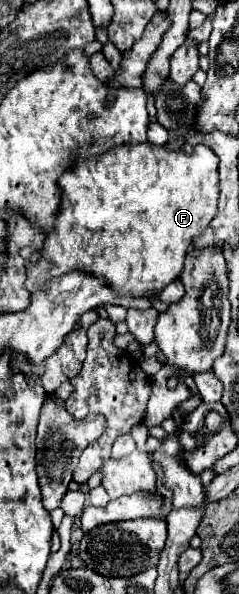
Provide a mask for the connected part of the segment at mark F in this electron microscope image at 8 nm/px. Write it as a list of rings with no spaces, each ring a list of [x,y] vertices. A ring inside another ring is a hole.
[[[148,141],[142,145],[118,145],[118,149],[108,149],[98,157],[88,157],[86,161],[78,161],[78,165],[70,165],[58,179],[58,185],[62,189],[58,221],[44,239],[40,259],[32,261],[36,253],[34,247],[24,247],[20,251],[28,267],[26,285],[44,285],[52,277],[82,269],[104,277],[118,293],[144,297],[148,293],[158,293],[166,283],[182,275],[188,247],[216,215],[218,157],[206,145],[196,145],[190,155],[184,151],[168,151]]]

